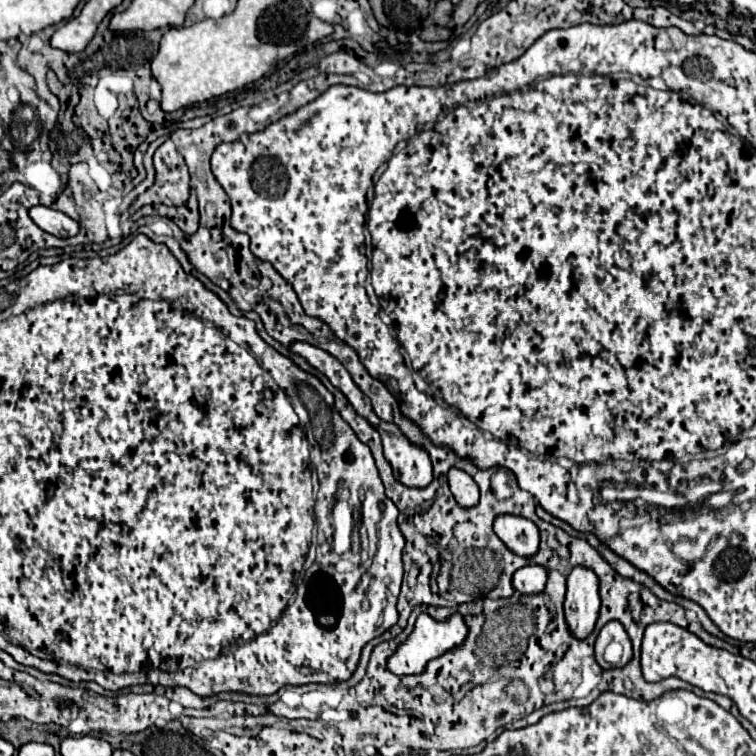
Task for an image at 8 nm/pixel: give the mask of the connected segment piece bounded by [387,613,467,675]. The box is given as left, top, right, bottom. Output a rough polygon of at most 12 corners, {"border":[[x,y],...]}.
{"border":[[419,615],[387,667],[421,673],[425,663],[463,643],[461,615],[437,623]]}

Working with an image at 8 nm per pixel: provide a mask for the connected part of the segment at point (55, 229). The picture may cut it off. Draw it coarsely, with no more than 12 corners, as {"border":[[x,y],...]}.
{"border":[[31,207],[29,217],[39,229],[61,239],[79,231],[71,217],[43,207]]}

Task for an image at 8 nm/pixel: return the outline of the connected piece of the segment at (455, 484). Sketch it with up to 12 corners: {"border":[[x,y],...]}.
{"border":[[451,469],[451,493],[459,507],[471,509],[479,503],[473,477]]}

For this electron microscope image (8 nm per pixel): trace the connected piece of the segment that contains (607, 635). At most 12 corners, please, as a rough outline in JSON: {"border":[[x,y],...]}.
{"border":[[619,621],[599,631],[595,659],[603,671],[611,669],[603,651],[611,641],[623,645],[621,667],[633,657],[633,647]]}

